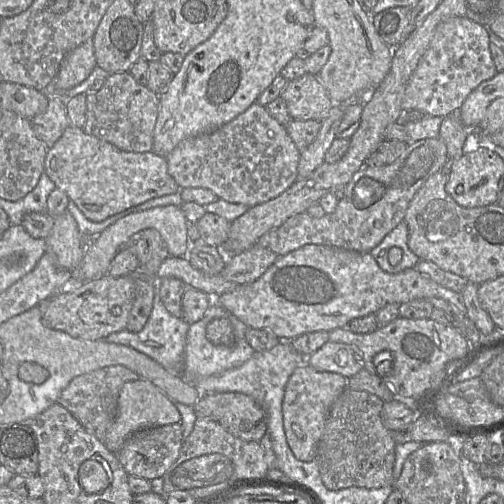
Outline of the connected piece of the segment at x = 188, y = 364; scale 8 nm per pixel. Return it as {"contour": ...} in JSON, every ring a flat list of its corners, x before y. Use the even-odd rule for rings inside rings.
{"contour":[[213,302,201,320,189,325,182,365,182,377,195,385,196,381,202,378,218,375,243,365,255,353,254,349,246,340,246,332,248,329,250,328,248,328,243,322,216,302],[216,318,226,318,230,321,235,336,235,342,231,347,214,346,207,340,206,326,209,322]]}

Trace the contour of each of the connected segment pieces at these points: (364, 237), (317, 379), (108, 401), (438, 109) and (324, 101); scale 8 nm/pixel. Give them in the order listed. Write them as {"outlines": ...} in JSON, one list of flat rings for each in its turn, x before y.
{"outlines":[[[434,137,434,138,427,138,427,139,422,139,422,140,417,140,414,142,408,142,406,149,402,152,402,154,392,163,385,165,385,166,380,166,380,167,366,167,364,166,361,170,356,172,353,176,352,179,349,181,349,183,345,186,345,193,338,201,338,204,336,206,336,209,332,213,325,213,325,215,321,218,314,218,308,214,308,212,303,212,300,214,297,214,291,218,289,218,287,221,285,221,282,225,280,225,277,228,274,228,264,235,262,235,256,244,254,246,259,246,263,248,270,249,273,251,275,254,278,256,284,256,294,250,299,249,300,247,307,245,307,244,317,244,317,245,327,245,327,246,332,246,336,248,342,248,342,249,349,249,349,250,354,250,357,252,370,252,374,247,376,247,382,240,383,238,390,232,392,231,400,222,404,221,405,215,406,215,406,210,408,209,408,206,410,204,410,201,416,194,416,192,422,187,422,185,428,180,430,176,433,174,439,172,442,169,447,169,447,176,448,176,448,169,449,169,449,158,448,158,448,153,447,153,447,147,445,142,440,138,440,137]],[[303,363,291,375,282,403,283,425,287,443,294,456,302,462,315,460,318,442,322,436,332,405,348,387,348,380,333,372,318,372]],[[121,365,98,369,75,377,61,392,57,403,66,408,89,433,103,441,117,416,122,386,139,379,137,373]],[[451,17,439,23,427,50,407,82,401,102,403,112,419,110,424,116,443,118,458,114,470,93,498,73,490,42,486,27,470,19]],[[309,73,289,80,280,97,294,120,322,121,335,104,318,76]]]}

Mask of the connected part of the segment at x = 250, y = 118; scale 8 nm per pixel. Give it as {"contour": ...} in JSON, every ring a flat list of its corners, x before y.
{"contour":[[255,102,220,128,185,139,166,159,168,173,180,189,205,188,214,192,219,199,251,208,277,197,298,179,299,157,300,151,285,126,274,119,265,106]]}

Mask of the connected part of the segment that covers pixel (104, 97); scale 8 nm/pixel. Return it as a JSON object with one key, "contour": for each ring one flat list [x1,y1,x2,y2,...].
{"contour":[[129,71,110,74,103,86,86,95,84,131,128,152,151,152,159,110,159,95,135,81]]}

